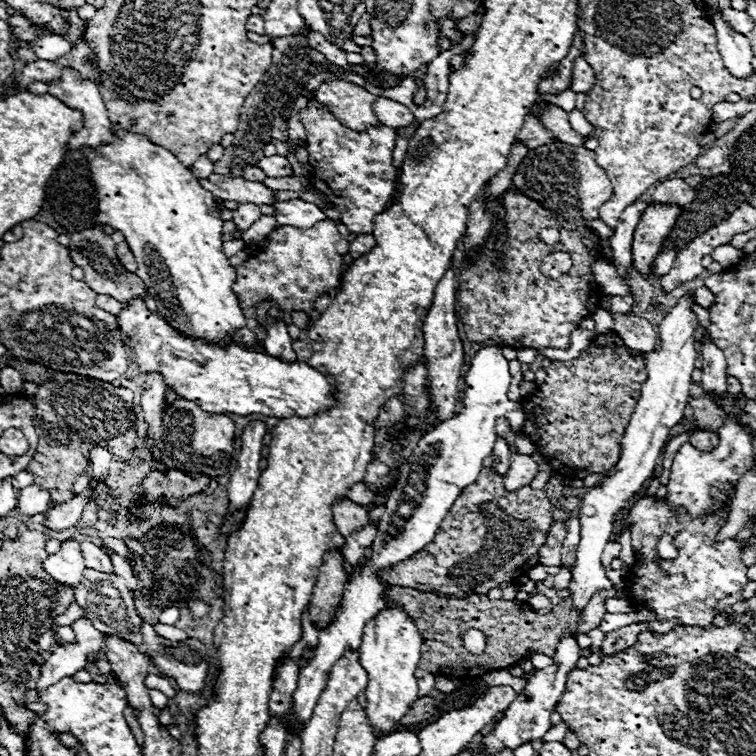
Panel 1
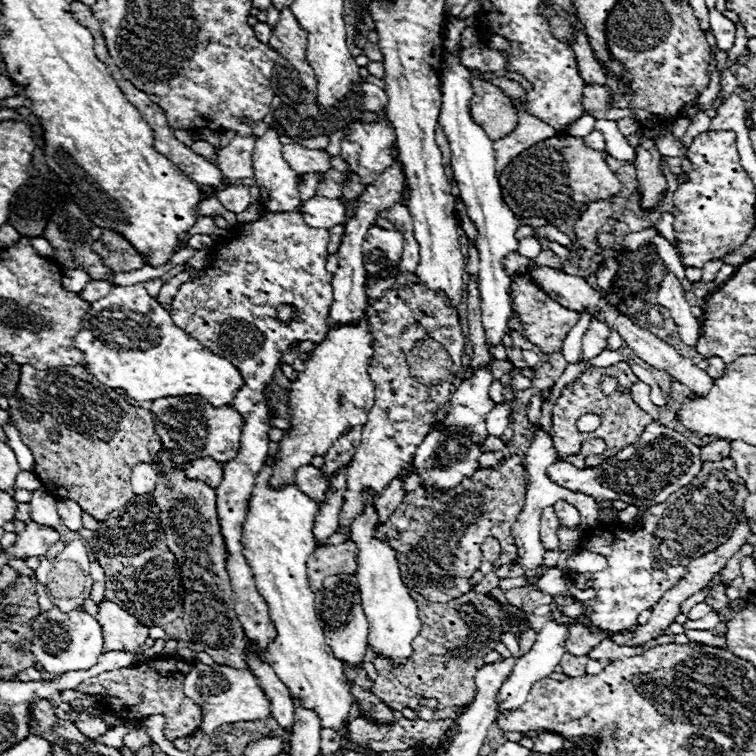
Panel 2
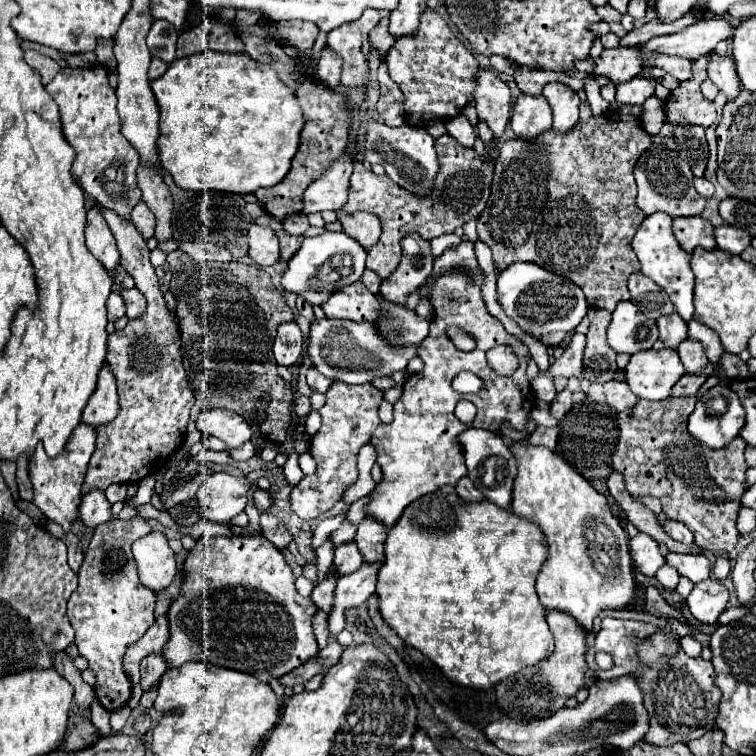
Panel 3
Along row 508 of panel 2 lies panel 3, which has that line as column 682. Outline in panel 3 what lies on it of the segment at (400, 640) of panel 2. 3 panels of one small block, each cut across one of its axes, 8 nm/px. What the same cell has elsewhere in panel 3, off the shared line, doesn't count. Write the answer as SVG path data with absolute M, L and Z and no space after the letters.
M674 348L636 352L626 366L626 382L638 398L666 400L672 386L684 376L684 366Z

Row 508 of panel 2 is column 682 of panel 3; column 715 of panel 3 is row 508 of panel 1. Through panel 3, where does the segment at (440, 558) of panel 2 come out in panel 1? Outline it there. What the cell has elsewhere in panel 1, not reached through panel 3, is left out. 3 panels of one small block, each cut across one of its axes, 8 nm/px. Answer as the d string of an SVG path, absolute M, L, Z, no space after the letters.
M484 468L476 482L466 486L456 498L434 542L406 562L382 570L378 578L390 582L390 586L414 586L416 590L440 592L446 596L452 596L452 590L462 590L468 596L486 596L492 588L498 588L502 582L518 580L538 564L538 550L546 542L552 510L544 490L522 486L522 490L508 492L504 488L504 478L492 468Z

